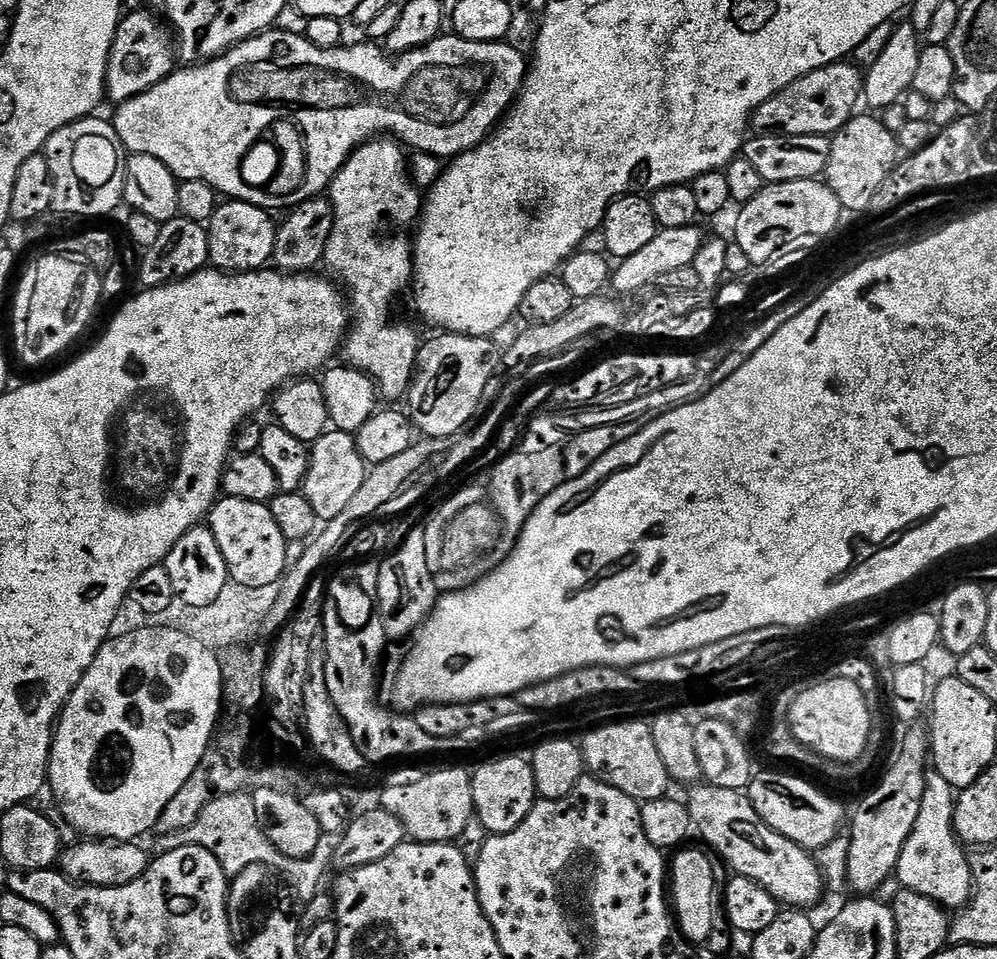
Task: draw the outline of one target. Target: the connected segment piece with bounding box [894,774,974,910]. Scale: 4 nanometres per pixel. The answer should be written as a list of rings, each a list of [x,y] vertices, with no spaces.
[[[932,774],[925,779],[922,794],[922,810],[918,810],[918,822],[902,846],[902,854],[894,873],[900,888],[909,888],[926,898],[935,900],[945,909],[960,910],[971,901],[974,891],[972,879],[973,861],[968,861],[965,845],[961,844],[954,830],[954,810],[957,793],[946,778]]]

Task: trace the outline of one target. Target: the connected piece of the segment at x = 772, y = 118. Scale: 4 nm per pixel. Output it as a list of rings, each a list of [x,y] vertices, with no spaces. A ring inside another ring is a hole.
[[[841,62],[814,70],[762,102],[752,115],[751,131],[763,136],[831,137],[847,120],[852,119],[857,104],[861,103],[863,90],[863,71],[855,63]]]

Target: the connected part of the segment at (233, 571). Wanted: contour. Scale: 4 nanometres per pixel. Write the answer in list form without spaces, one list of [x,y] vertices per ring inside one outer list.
[[[224,496],[217,499],[216,505],[212,507],[212,511],[206,517],[206,524],[211,528],[214,538],[218,542],[218,550],[222,550],[222,558],[226,558],[229,581],[252,587],[264,587],[281,581],[289,567],[287,548],[290,541],[282,534],[282,530],[278,530],[278,522],[274,522],[274,514],[268,504],[246,502],[242,498]]]

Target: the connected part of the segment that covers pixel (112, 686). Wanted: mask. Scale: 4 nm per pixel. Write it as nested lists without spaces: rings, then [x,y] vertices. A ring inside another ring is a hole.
[[[140,629],[132,634],[125,634],[122,638],[109,638],[98,650],[94,662],[82,674],[82,682],[70,694],[68,701],[64,703],[64,709],[54,725],[52,734],[52,753],[48,759],[47,787],[52,787],[56,800],[60,803],[60,812],[68,819],[72,828],[85,832],[85,837],[95,838],[100,842],[136,842],[147,832],[155,829],[162,810],[166,810],[170,798],[186,786],[186,778],[194,774],[198,762],[202,762],[202,754],[206,754],[209,744],[212,743],[217,731],[218,721],[221,719],[220,706],[222,708],[224,684],[220,673],[219,655],[215,651],[207,649],[195,638],[182,634],[179,629]]]

